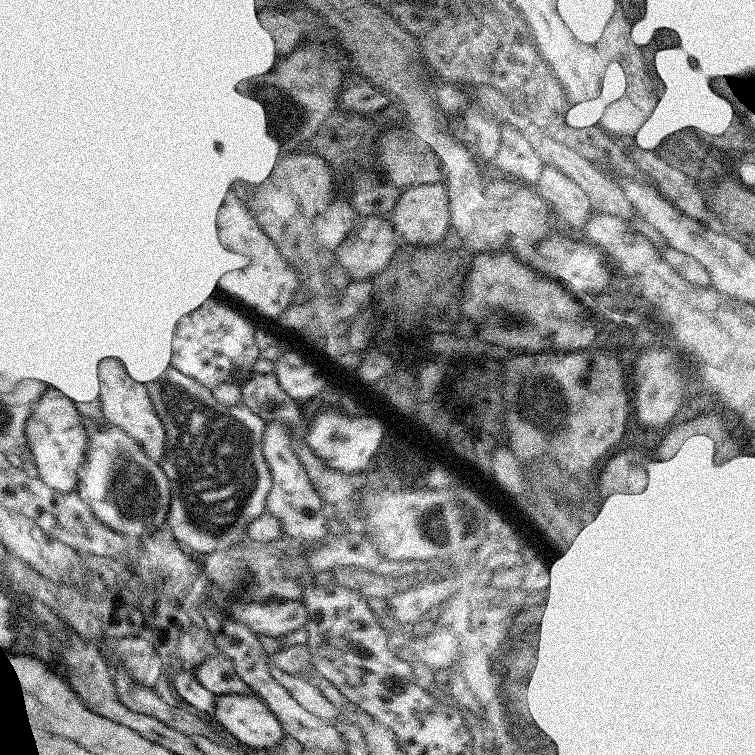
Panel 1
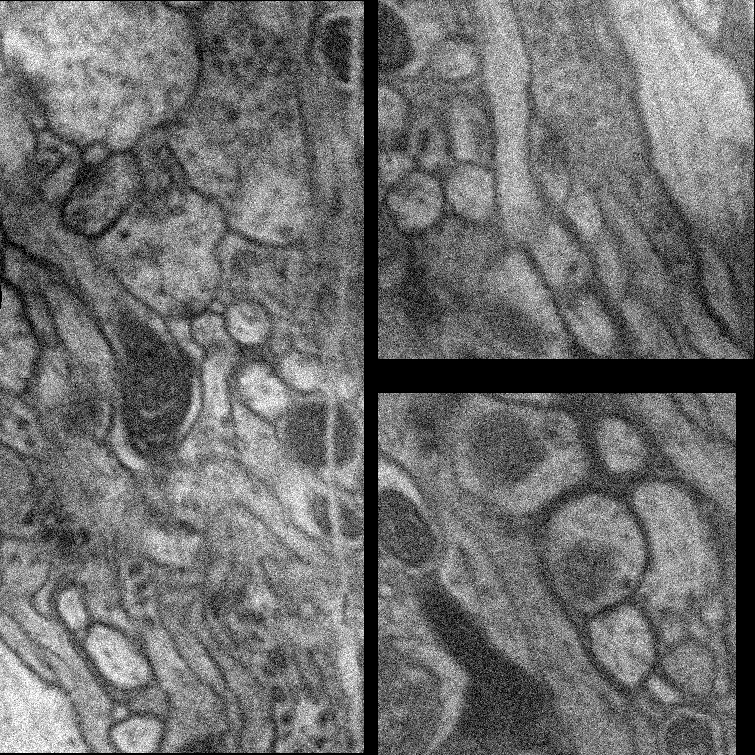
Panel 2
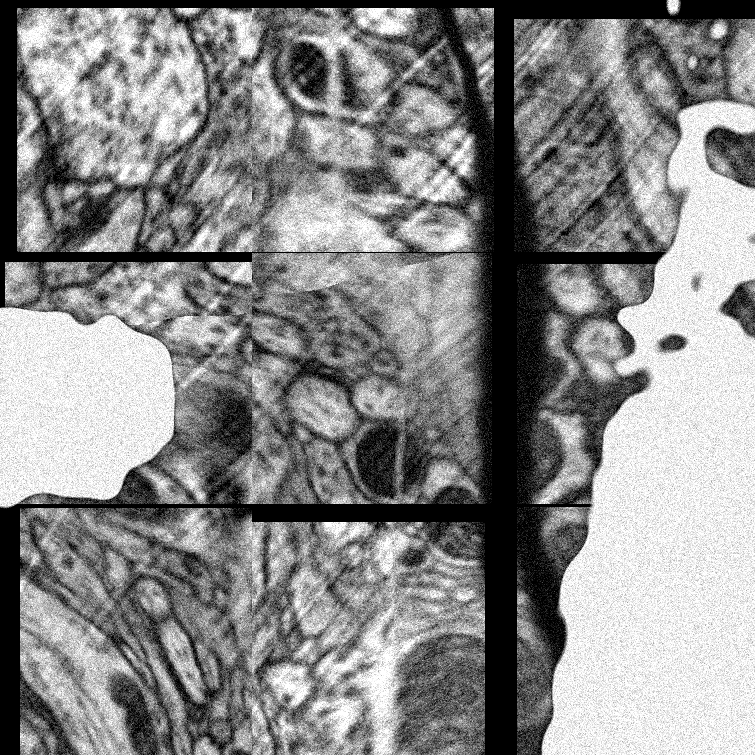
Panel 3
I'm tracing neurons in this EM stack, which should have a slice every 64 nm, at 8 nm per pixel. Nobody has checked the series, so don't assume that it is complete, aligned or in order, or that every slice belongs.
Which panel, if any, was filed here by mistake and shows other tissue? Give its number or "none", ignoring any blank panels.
none

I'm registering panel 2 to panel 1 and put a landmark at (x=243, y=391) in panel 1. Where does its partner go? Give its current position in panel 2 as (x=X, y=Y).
(x=192, y=324)

